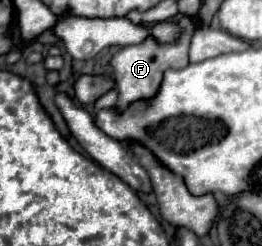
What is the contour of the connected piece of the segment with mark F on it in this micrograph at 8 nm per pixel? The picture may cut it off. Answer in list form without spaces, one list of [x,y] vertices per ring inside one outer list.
[[[181,16],[179,18],[179,24],[185,32],[185,36],[181,36],[179,44],[157,44],[153,42],[151,38],[141,42],[141,44],[133,44],[133,46],[125,46],[121,48],[111,64],[113,64],[113,74],[115,74],[115,80],[117,80],[117,90],[119,90],[119,102],[117,102],[117,108],[125,108],[125,104],[131,104],[133,100],[141,100],[141,98],[149,98],[149,96],[155,96],[159,84],[161,84],[161,76],[165,70],[169,68],[185,68],[189,64],[189,58],[187,58],[187,50],[189,50],[189,42],[191,42],[191,36],[195,32],[195,24],[189,16]]]

